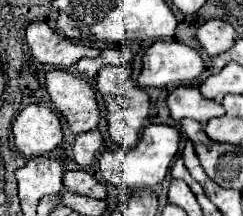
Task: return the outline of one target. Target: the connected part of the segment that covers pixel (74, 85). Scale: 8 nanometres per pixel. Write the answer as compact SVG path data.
M50 70L46 74L46 90L74 134L90 132L98 126L100 108L96 94L86 80L66 70Z

